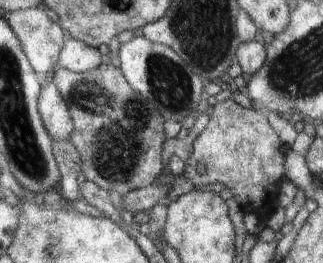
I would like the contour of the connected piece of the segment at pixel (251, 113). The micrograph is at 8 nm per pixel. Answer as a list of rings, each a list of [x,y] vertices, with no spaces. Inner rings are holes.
[[[233,100],[215,104],[214,114],[206,128],[196,136],[192,143],[192,154],[185,163],[184,176],[196,188],[204,188],[216,182],[222,182],[226,188],[232,189],[233,199],[244,210],[268,214],[276,206],[278,186],[282,184],[284,176],[284,152],[282,144],[272,130],[270,122],[262,118],[262,114],[250,108],[242,108]],[[206,164],[206,172],[198,174],[196,166]]]

